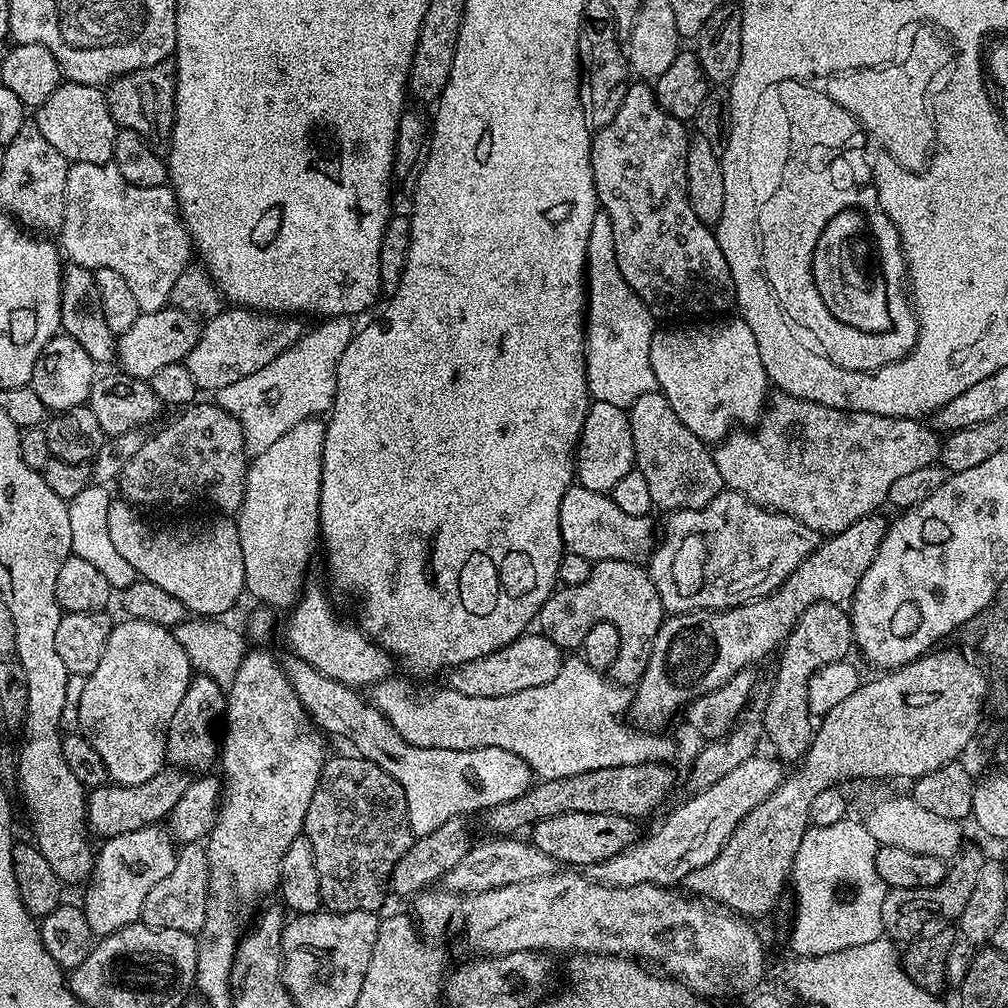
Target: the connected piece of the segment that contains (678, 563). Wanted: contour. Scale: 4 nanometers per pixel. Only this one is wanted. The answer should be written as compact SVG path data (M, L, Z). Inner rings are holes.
M729 488L716 495L714 501L708 503L707 506L698 510L670 512L667 513L665 520L668 521L664 524L664 532L662 528L658 536L658 543L650 559L647 561L646 567L648 569L648 575L651 576L656 584L658 598L662 598L662 606L664 607L665 613L668 614L699 612L701 610L723 612L725 608L736 608L740 604L749 604L752 600L759 600L760 597L768 595L768 593L777 588L822 543L821 533L812 531L810 526L798 522L794 517L786 515L785 512L775 512L772 509L763 508L760 504L755 504L751 500L748 500L742 493Z

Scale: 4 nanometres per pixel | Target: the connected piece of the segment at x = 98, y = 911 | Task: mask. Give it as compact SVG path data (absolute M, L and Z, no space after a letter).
M148 824L142 830L130 830L130 834L109 836L101 844L104 845L101 848L99 845L94 856L94 875L83 889L82 899L86 922L90 922L90 930L96 938L114 934L140 920L146 894L174 870L178 851L171 831L160 824Z

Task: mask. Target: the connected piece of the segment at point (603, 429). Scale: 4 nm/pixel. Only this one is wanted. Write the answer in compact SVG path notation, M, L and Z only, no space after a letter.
M592 400L582 422L580 440L576 444L575 479L586 490L608 494L625 474L634 471L635 462L634 434L630 430L627 411L610 406L610 402Z

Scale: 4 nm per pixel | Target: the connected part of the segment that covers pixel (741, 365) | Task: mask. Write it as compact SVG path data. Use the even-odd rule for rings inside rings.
M736 314L713 320L716 320L713 324L697 323L700 324L697 328L664 328L661 332L659 329L653 331L650 338L650 366L654 366L658 391L668 399L674 414L682 418L682 426L705 442L719 442L737 426L755 425L764 415L770 399L766 366L762 366L758 342L750 326L746 326L746 322Z

